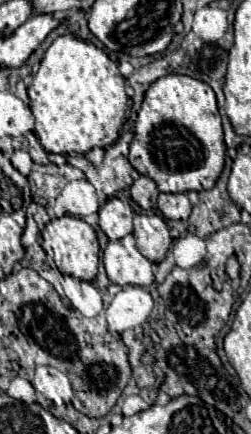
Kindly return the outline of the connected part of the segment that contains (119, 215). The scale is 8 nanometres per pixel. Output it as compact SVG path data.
M108 198L106 204L100 206L100 228L108 236L108 240L120 240L132 232L132 208L128 202L120 198Z

